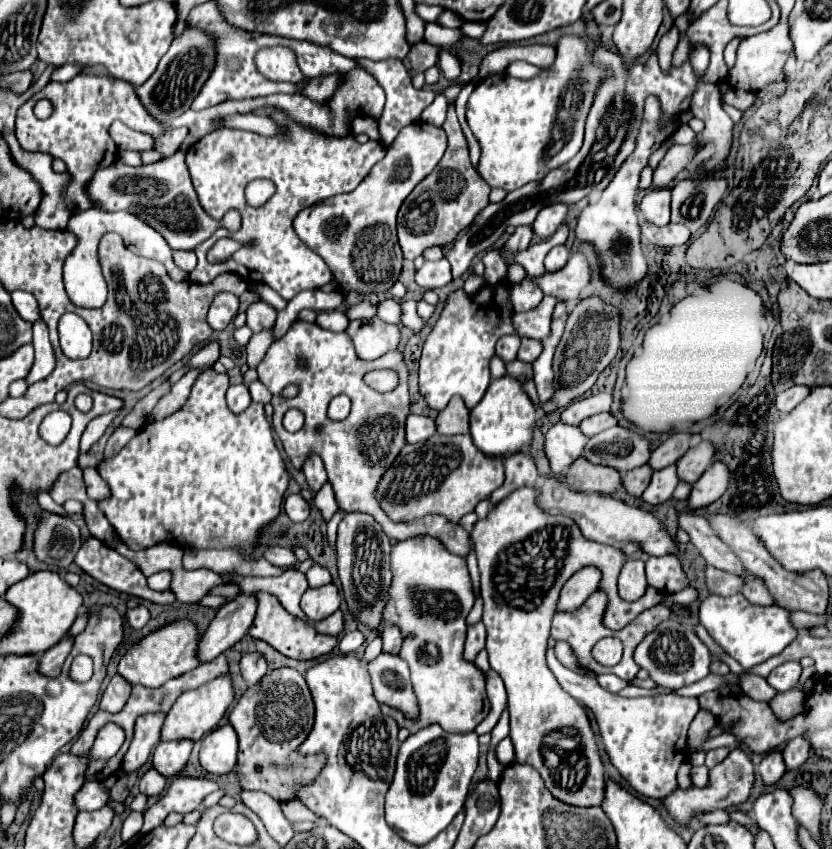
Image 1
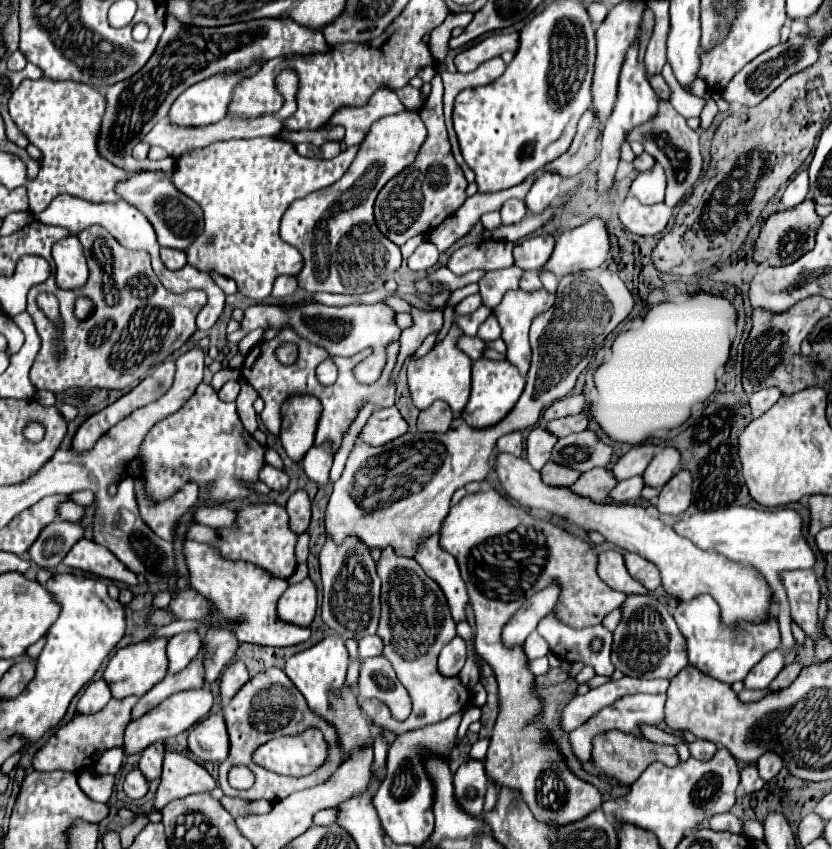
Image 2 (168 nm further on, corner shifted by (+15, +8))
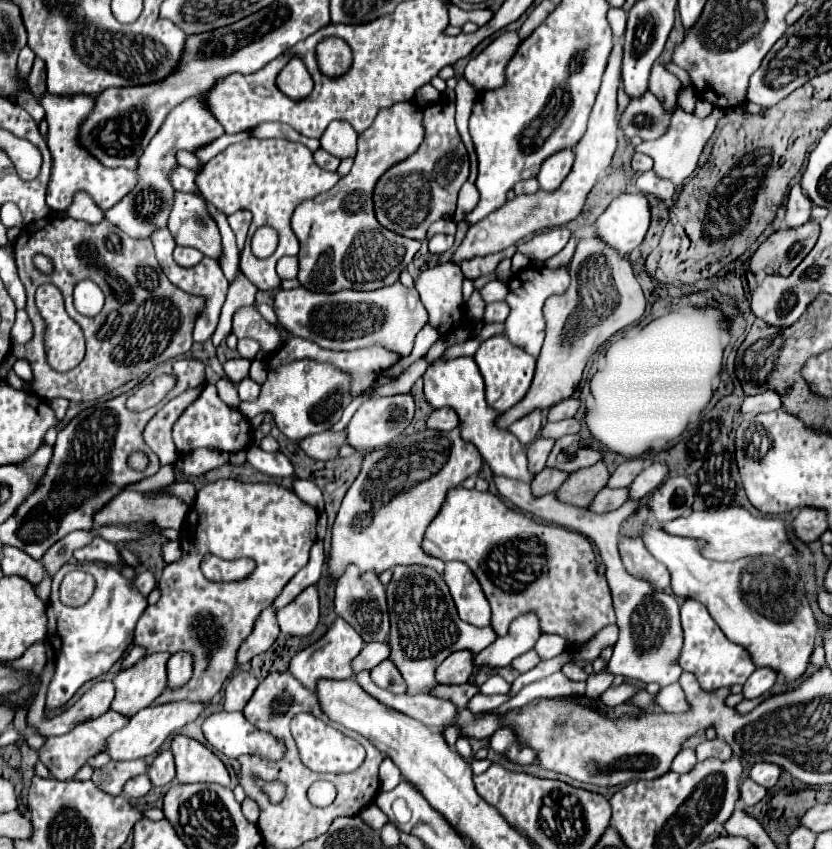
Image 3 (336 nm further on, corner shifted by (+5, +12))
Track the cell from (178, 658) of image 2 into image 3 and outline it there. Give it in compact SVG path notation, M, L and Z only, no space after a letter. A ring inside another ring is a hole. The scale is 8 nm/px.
M179 650L175 654L171 654L169 662L167 662L167 680L169 680L169 688L179 688L183 686L193 672L193 656L185 650Z

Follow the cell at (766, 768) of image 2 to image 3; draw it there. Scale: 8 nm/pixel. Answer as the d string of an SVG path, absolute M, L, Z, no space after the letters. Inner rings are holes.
M757 762L749 776L757 782L757 784L763 784L765 788L773 788L781 776L781 766L773 764L773 762Z

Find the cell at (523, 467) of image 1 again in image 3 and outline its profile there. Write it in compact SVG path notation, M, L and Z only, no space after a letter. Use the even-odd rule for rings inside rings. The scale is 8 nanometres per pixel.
M535 410L535 412L523 416L523 418L517 420L515 424L511 424L509 432L511 432L523 446L531 444L531 442L539 436L539 432L541 432L541 412Z

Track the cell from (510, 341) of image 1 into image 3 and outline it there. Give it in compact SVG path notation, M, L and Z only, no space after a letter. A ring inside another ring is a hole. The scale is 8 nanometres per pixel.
M493 302L493 304L487 304L483 322L485 322L485 324L491 324L491 322L505 322L507 316L509 316L507 304L505 304L505 302Z

